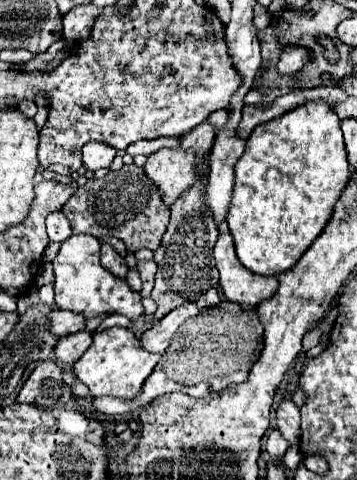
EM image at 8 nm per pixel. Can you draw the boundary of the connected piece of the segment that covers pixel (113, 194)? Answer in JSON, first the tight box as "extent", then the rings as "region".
{"extent":[63,164,169,252],"region":[[[135,164],[109,172],[103,178],[89,180],[85,188],[77,190],[67,200],[63,212],[73,232],[91,234],[95,238],[117,236],[127,244],[129,252],[139,248],[157,250],[169,224],[169,208],[161,202],[157,186],[153,186],[153,182],[149,182],[149,178],[143,174],[143,168],[137,168]]]}

